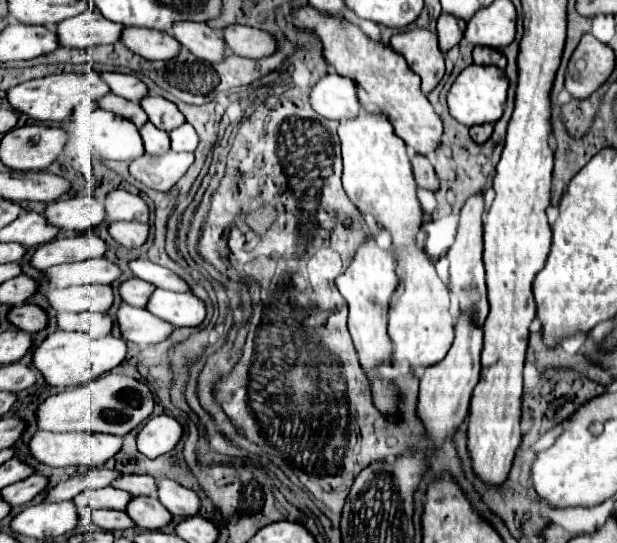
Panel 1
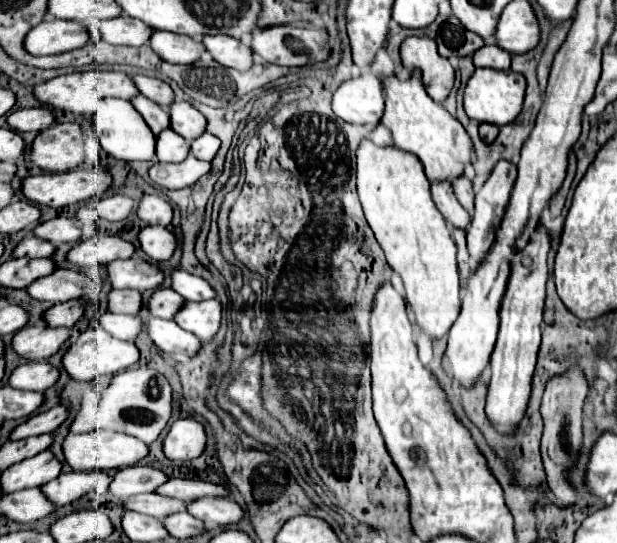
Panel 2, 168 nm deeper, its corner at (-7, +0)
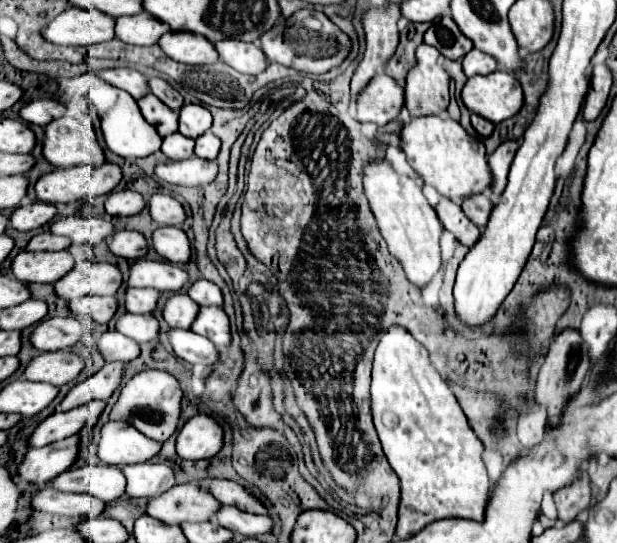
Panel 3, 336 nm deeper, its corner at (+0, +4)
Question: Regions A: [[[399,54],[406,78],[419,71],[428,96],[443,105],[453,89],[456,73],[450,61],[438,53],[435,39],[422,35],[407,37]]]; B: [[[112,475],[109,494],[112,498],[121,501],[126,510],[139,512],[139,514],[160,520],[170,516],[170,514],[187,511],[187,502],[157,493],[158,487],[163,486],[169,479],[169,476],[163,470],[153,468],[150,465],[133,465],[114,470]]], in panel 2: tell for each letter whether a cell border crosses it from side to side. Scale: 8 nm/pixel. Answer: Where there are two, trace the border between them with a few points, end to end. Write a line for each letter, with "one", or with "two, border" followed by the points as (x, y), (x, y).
A: one
B: two, border (156, 493), (137, 493), (131, 495), (123, 503)

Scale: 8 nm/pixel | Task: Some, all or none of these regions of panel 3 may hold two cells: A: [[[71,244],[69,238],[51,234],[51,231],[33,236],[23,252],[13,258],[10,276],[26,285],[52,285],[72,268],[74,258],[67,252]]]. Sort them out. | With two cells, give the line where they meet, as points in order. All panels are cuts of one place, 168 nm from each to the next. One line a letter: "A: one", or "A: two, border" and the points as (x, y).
A: two, border (66, 249), (45, 250), (24, 250)

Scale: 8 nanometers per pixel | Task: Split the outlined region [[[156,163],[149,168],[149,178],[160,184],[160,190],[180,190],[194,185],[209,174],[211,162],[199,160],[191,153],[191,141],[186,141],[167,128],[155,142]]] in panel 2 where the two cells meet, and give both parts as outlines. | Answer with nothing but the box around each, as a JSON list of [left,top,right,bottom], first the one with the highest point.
[[155,128,191,163],[149,153,211,190]]

